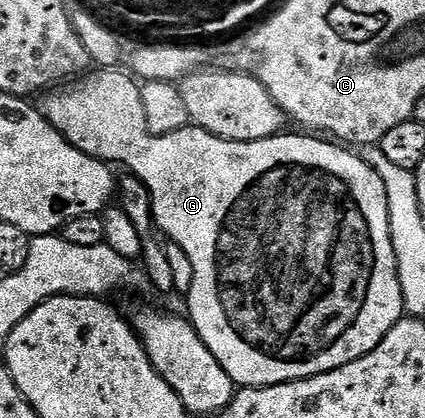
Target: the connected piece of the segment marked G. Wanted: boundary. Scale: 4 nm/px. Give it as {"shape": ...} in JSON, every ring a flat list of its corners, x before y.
{"shape":[[100,67,95,70,97,73,92,71,59,87,53,87,39,98,38,108,41,115,78,151,95,157,98,161,115,163,117,166,125,165,128,168,125,170,130,171,131,176,137,177,148,189,148,194,152,197,155,228,159,232,161,229,168,241,178,243,178,247,186,251,190,264,194,267,194,283,186,295,187,320,191,321,202,343,206,343,214,359,218,359,218,363,224,368,226,375,230,375,233,383,240,387,255,387,301,381,307,377,322,375,326,371,334,371,338,367,346,367,346,363,354,363,354,359,362,359,362,355,374,351,374,347,382,343,390,327,394,327,401,317,405,316,405,312,402,283,398,279,388,218,386,187,382,187,382,179,378,179,376,172,361,159,359,152,316,135,277,135,261,141,227,141,215,137,205,129,189,127,174,131,170,135,155,137,146,127,146,119,142,115,136,114,135,117,134,114,128,113,129,74,119,73,118,70,116,67]]}

